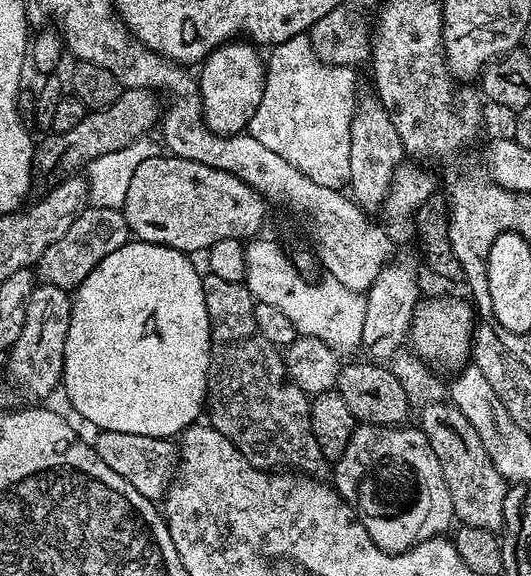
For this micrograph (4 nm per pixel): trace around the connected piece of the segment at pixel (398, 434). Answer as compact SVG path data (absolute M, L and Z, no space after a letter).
M359 423L354 429L352 438L348 442L348 446L344 450L344 454L336 461L333 461L332 472L334 468L334 480L332 479L333 487L338 489L338 493L342 495L343 500L354 509L357 513L357 523L364 526L364 530L372 538L372 542L382 552L409 552L415 548L417 544L425 540L433 540L441 537L450 528L450 523L455 523L454 507L452 506L452 494L448 494L448 482L444 482L444 474L440 470L440 458L436 458L436 454L432 451L432 446L428 442L428 438L424 435L421 427L414 426L387 426L384 424L363 424Z

